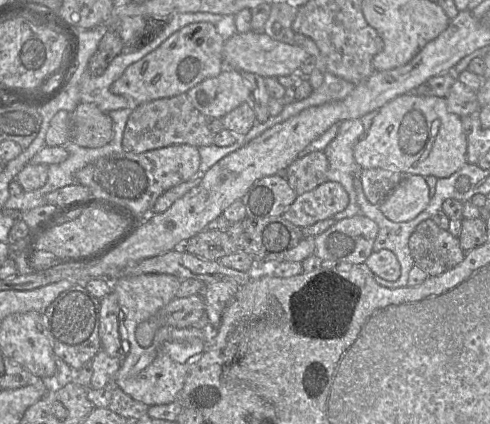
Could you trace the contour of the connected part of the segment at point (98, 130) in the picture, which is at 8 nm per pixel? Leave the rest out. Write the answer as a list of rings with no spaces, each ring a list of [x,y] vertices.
[[[80,103],[71,113],[71,141],[79,146],[97,148],[111,141],[113,121],[94,103]]]

